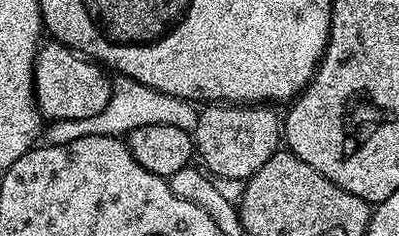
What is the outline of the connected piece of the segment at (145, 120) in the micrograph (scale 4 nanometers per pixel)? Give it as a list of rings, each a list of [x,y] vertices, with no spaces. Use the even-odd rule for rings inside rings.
[[[115,75],[110,86],[108,106],[100,110],[100,114],[92,114],[92,118],[76,118],[75,120],[54,120],[44,128],[46,144],[66,144],[76,138],[89,136],[125,137],[140,126],[180,126],[180,130],[193,133],[199,109],[191,101],[181,100],[175,96],[164,94],[160,90],[152,90],[152,86],[144,86],[127,76]]]

